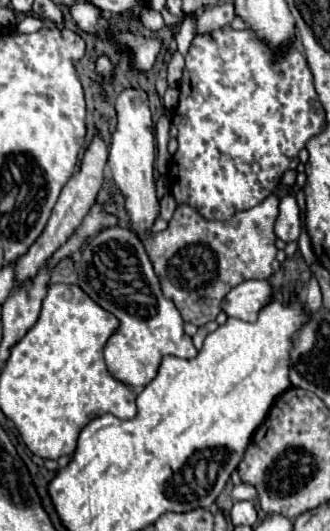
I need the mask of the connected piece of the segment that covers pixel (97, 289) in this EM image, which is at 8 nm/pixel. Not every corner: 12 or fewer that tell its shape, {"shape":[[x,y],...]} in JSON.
{"shape":[[109,227],[83,247],[79,287],[121,321],[105,345],[139,391],[163,357],[199,353],[143,241]]}

